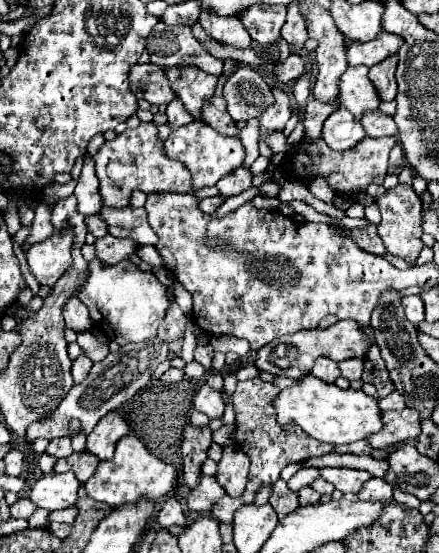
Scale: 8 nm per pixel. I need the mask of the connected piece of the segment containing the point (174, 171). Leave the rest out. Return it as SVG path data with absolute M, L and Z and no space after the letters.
M154 121L140 123L136 129L126 129L116 139L106 141L94 157L96 177L100 179L100 195L104 207L124 209L130 205L130 195L134 189L144 193L154 191L172 191L172 193L188 193L192 191L192 175L180 163L164 153L164 141L158 137L158 125Z

